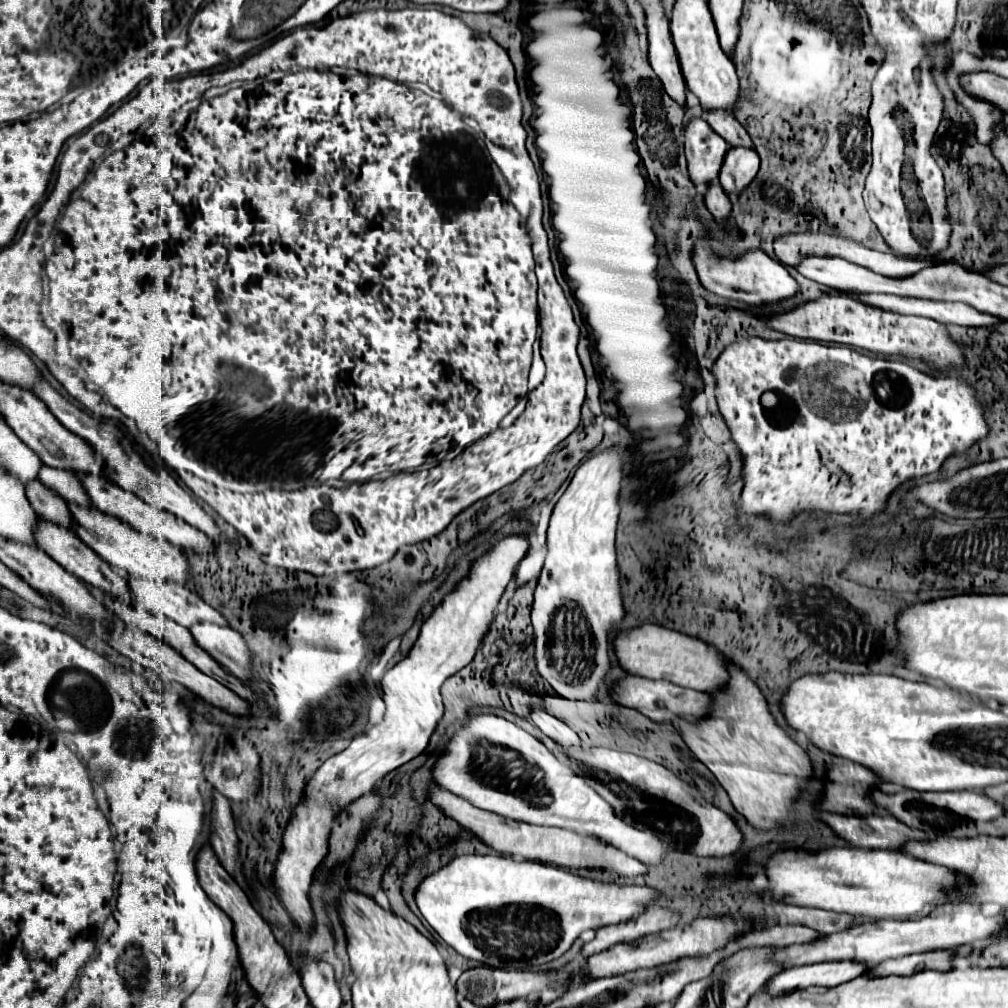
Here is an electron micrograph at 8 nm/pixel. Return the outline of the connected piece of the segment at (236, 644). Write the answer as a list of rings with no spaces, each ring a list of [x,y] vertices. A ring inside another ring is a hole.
[[[199,622],[189,628],[195,642],[237,678],[251,678],[251,656],[241,634],[229,626]]]

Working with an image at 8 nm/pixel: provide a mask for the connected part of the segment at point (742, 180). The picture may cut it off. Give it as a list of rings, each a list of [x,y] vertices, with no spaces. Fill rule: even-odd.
[[[729,150],[719,172],[719,184],[731,202],[753,182],[759,170],[759,156],[755,150]]]

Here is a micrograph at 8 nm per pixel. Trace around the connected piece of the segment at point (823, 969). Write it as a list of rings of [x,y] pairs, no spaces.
[[[841,960],[841,962],[821,962],[813,966],[797,966],[787,968],[779,972],[769,984],[769,994],[789,994],[801,988],[809,986],[823,986],[833,988],[837,984],[849,982],[861,974],[867,974],[871,966],[865,962],[853,962],[853,960]]]

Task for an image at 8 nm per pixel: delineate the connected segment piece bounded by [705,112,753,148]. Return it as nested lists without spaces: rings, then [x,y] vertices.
[[[705,112],[705,114],[707,114],[709,126],[721,138],[725,138],[725,142],[731,148],[753,148],[753,142],[749,138],[747,130],[735,120],[733,114],[729,114],[729,112]]]

